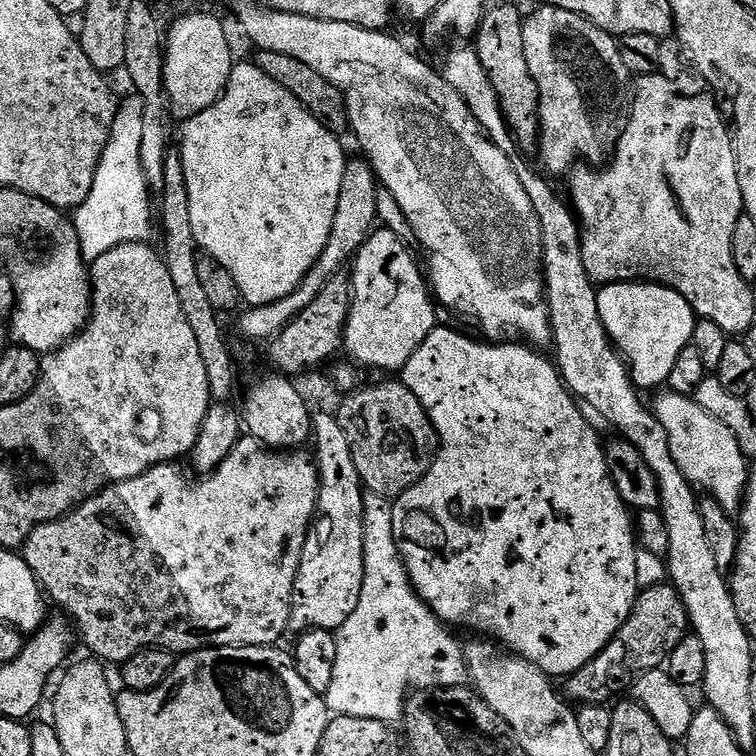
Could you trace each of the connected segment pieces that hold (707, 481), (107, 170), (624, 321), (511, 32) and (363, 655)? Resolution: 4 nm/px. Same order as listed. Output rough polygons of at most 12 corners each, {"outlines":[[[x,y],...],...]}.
{"outlines":[[[691,396],[654,411],[693,488],[736,514],[749,457]],[[144,103],[117,105],[86,202],[72,216],[89,264],[150,238]],[[606,284],[602,326],[640,390],[667,385],[698,319],[662,284]],[[512,4],[485,12],[474,47],[517,149],[540,147],[538,82]],[[365,491],[362,594],[334,633],[332,716],[399,721],[470,680]]]}

